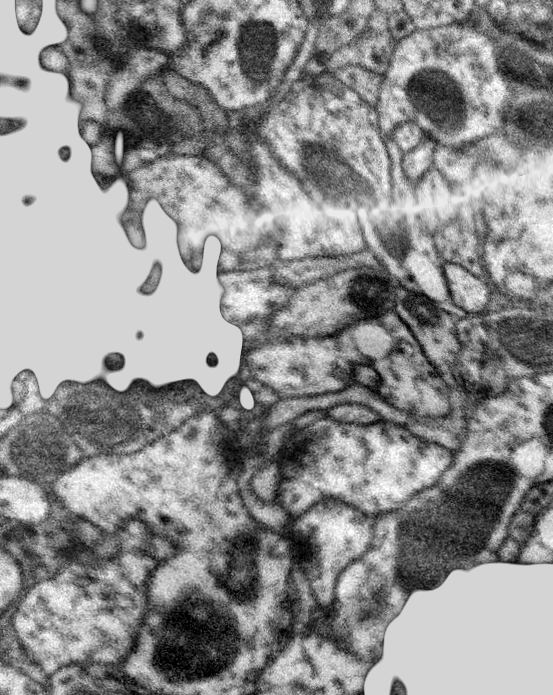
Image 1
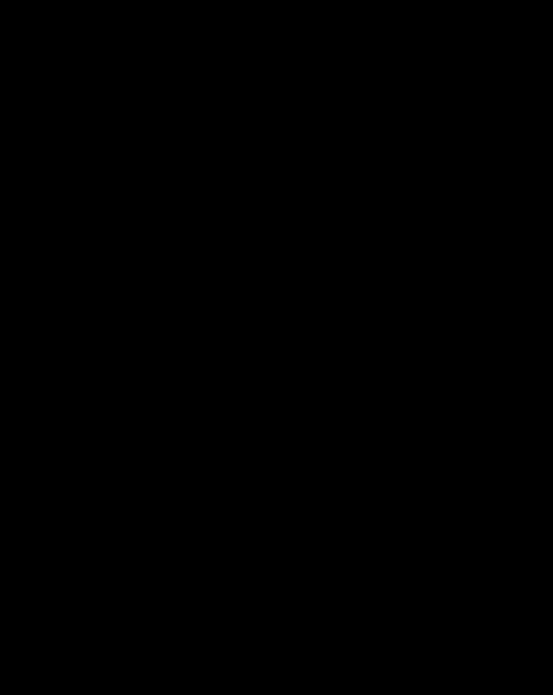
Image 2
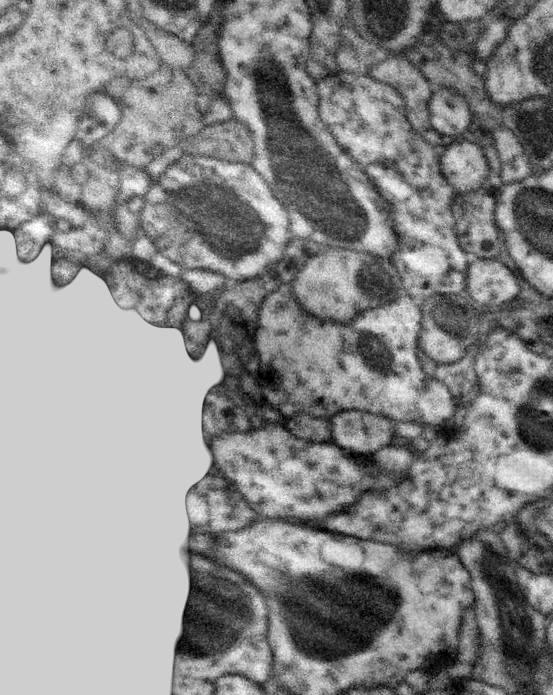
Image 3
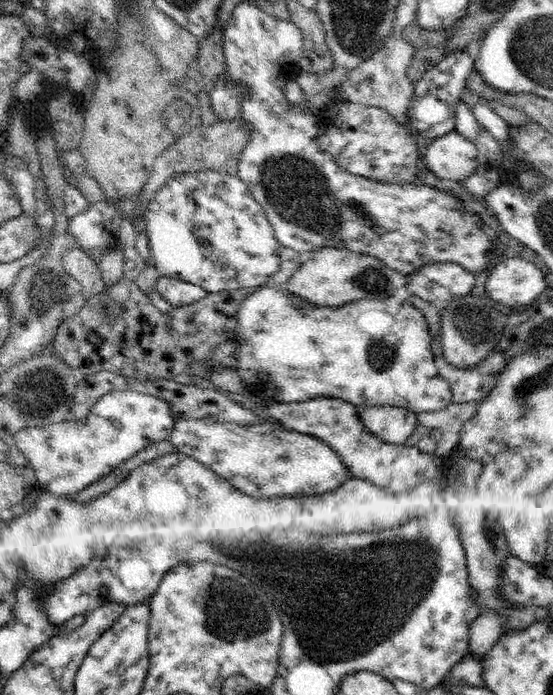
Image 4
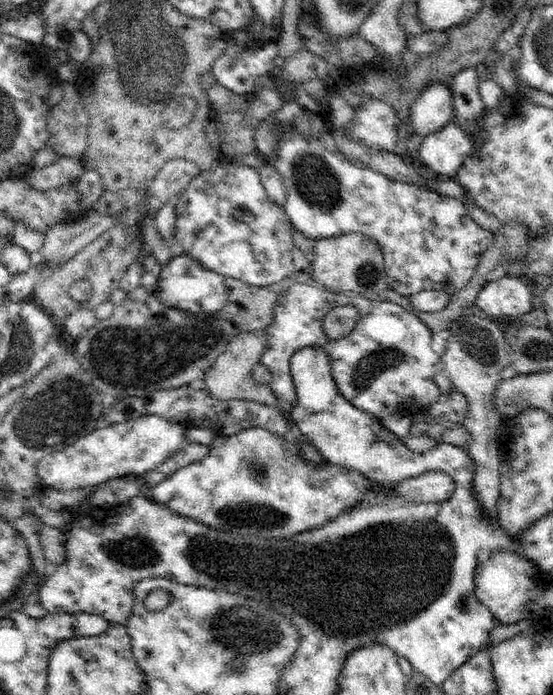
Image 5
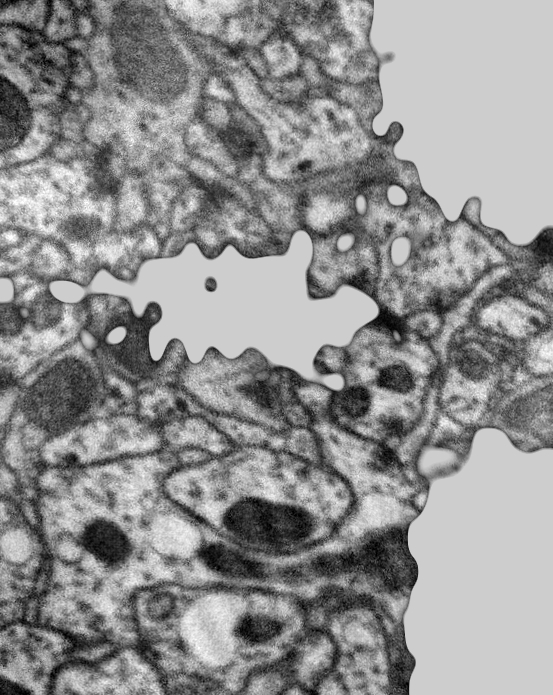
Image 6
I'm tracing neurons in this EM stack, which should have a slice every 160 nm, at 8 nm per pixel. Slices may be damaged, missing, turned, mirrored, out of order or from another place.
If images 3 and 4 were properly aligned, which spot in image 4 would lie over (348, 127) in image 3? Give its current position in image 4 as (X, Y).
(333, 144)

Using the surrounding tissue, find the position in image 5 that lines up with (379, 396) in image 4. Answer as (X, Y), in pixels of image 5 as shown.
(367, 390)

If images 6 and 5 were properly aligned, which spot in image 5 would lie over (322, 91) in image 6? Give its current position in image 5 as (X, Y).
(310, 84)

